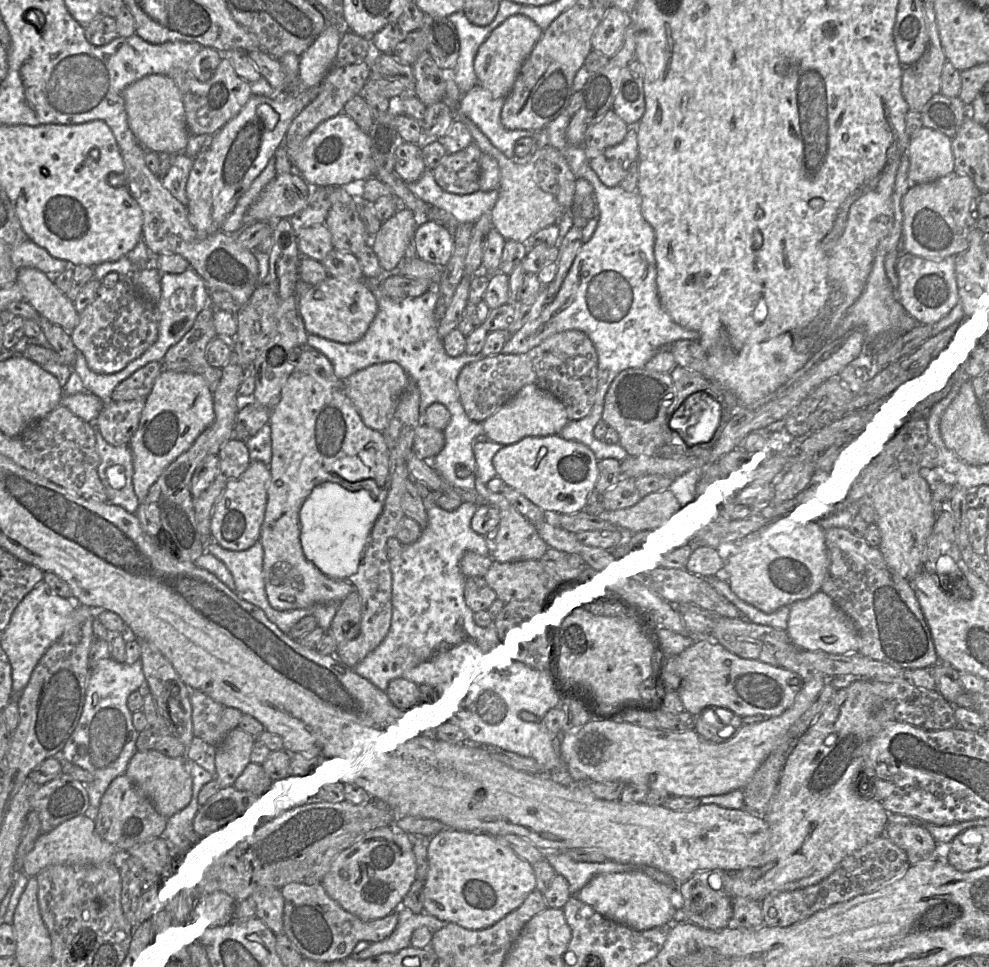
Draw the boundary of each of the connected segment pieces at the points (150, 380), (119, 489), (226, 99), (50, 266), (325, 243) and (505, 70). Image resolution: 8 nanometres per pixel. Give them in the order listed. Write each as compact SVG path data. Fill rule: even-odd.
M152 361L146 364L123 380L114 389L110 400L131 401L140 398L146 399L163 369L163 362Z
M95 427L97 452L100 457L98 474L108 496L108 502L136 513L140 501L133 486L133 454L130 445L113 446Z
M225 55L208 81L198 81L187 69L175 69L170 77L181 93L187 128L194 135L214 135L239 113L252 96L251 84L237 75Z
M30 239L18 246L11 247L10 256L17 270L31 267L48 276L55 276L70 267L68 262L52 257L47 250Z
M325 224L296 231L298 249L303 256L322 261L334 249L332 237Z
M513 15L496 27L480 45L474 59L478 84L488 90L494 99L506 98L511 92L519 71L530 55L543 30L524 15Z

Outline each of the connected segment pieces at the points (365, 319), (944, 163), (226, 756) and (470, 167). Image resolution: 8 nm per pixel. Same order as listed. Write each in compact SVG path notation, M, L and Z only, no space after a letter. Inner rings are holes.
M329 275L323 281L311 286L299 298L298 311L308 334L316 334L340 343L353 343L368 330L377 314L378 302L364 280Z
M927 127L911 137L908 157L911 185L933 182L955 172L952 140Z
M239 728L229 733L225 745L217 750L218 777L215 780L221 789L235 788L236 780L252 763L251 754L255 746L256 740Z
M473 141L465 149L447 153L433 169L437 184L446 192L467 195L480 190L480 159L482 152Z

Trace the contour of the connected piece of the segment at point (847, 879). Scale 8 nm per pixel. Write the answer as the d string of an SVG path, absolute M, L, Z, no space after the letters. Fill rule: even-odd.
M879 836L846 857L836 869L821 882L790 891L773 892L760 902L763 924L769 927L788 927L801 922L818 911L847 902L867 894L901 877L911 866L905 851L888 837Z

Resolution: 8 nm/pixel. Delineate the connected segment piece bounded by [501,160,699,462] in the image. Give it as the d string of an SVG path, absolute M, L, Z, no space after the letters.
M589 160L581 166L577 179L587 180L593 187L599 208L598 225L592 238L580 248L574 262L556 296L542 309L539 317L526 323L516 333L510 335L504 344L502 354L524 354L540 345L549 337L569 330L578 330L588 336L598 358L598 387L590 413L581 420L569 421L559 435L567 440L587 446L598 461L615 459L623 461L629 455L620 445L609 445L597 440L593 430L602 421L604 403L609 387L615 377L627 369L644 368L646 363L660 350L667 349L679 340L699 340L699 333L675 323L662 307L657 291L657 268L654 256L655 233L641 212L641 196L638 191L628 193L619 185L606 187L591 168Z

